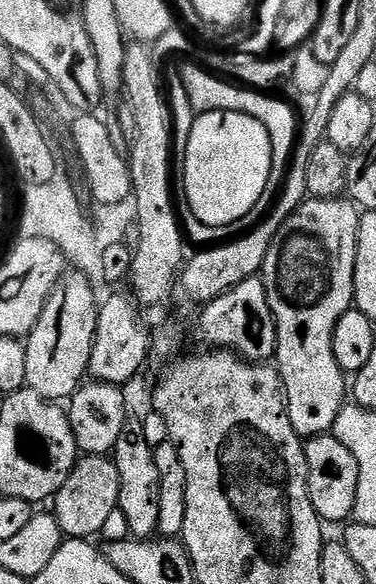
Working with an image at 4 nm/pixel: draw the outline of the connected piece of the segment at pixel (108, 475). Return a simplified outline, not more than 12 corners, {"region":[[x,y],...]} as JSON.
{"region":[[83,455],[53,500],[69,539],[90,540],[119,510],[114,458]]}

